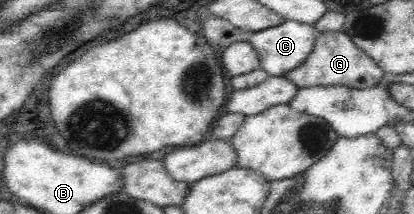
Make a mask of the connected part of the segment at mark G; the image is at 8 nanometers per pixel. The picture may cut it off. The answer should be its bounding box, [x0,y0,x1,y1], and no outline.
[286,30,384,88]

